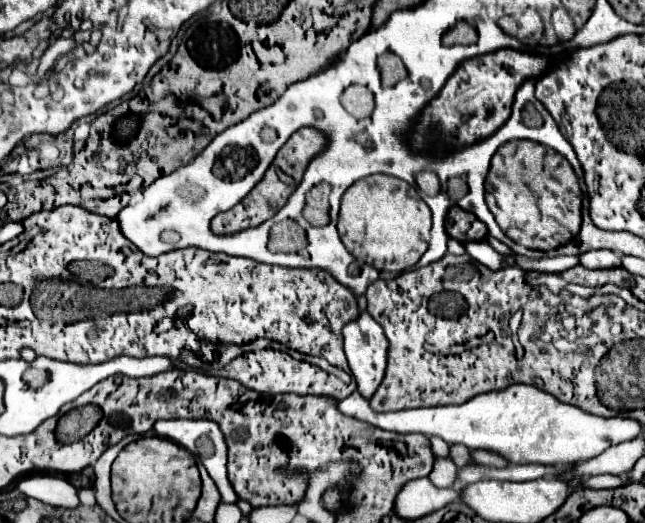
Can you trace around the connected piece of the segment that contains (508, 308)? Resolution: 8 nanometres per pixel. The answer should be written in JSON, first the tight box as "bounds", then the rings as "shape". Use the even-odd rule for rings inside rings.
{"bounds":[366,254,618,416],"shape":[[[446,254],[442,260],[438,262],[432,262],[430,266],[424,266],[424,268],[418,268],[418,270],[410,270],[406,274],[400,274],[398,278],[394,280],[376,280],[374,284],[370,284],[370,288],[366,290],[366,298],[368,298],[368,312],[370,316],[374,316],[374,320],[384,328],[384,334],[390,342],[390,348],[388,348],[388,366],[386,366],[386,376],[382,382],[390,382],[390,384],[396,384],[396,388],[410,388],[410,394],[424,394],[424,398],[428,398],[428,406],[446,406],[446,404],[464,404],[468,402],[470,398],[482,394],[482,392],[494,392],[494,390],[506,390],[508,386],[512,384],[534,384],[538,388],[542,388],[544,392],[550,392],[552,396],[556,396],[560,402],[566,402],[566,404],[574,404],[590,414],[598,414],[598,416],[614,416],[618,412],[614,412],[612,408],[604,406],[600,402],[600,398],[596,396],[596,386],[592,382],[590,376],[574,376],[572,372],[572,354],[560,354],[556,352],[552,346],[548,346],[548,350],[540,348],[540,350],[526,350],[528,356],[524,358],[516,358],[514,354],[514,346],[512,346],[512,338],[510,338],[510,328],[508,328],[508,320],[510,316],[528,302],[528,294],[530,294],[530,284],[526,282],[524,278],[524,270],[520,270],[518,266],[508,266],[508,268],[500,268],[500,270],[490,270],[488,266],[482,266],[480,262],[472,260],[468,254],[462,254],[462,256],[452,256],[452,254]],[[454,346],[464,346],[466,350],[460,352],[460,354],[452,354]]]}

